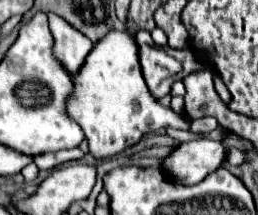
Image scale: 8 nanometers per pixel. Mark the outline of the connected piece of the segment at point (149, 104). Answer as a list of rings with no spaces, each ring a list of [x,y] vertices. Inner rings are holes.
[[[111,31],[93,47],[75,77],[75,91],[71,101],[67,101],[67,111],[77,123],[81,123],[81,129],[89,141],[89,153],[95,159],[107,159],[121,153],[123,149],[135,145],[149,129],[189,129],[187,115],[173,113],[151,97],[141,75],[137,43],[127,31]]]

